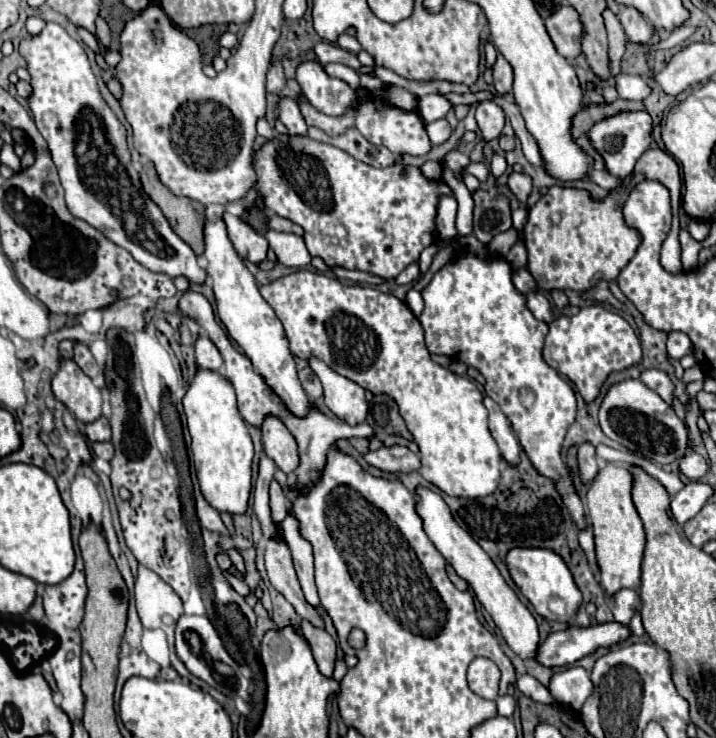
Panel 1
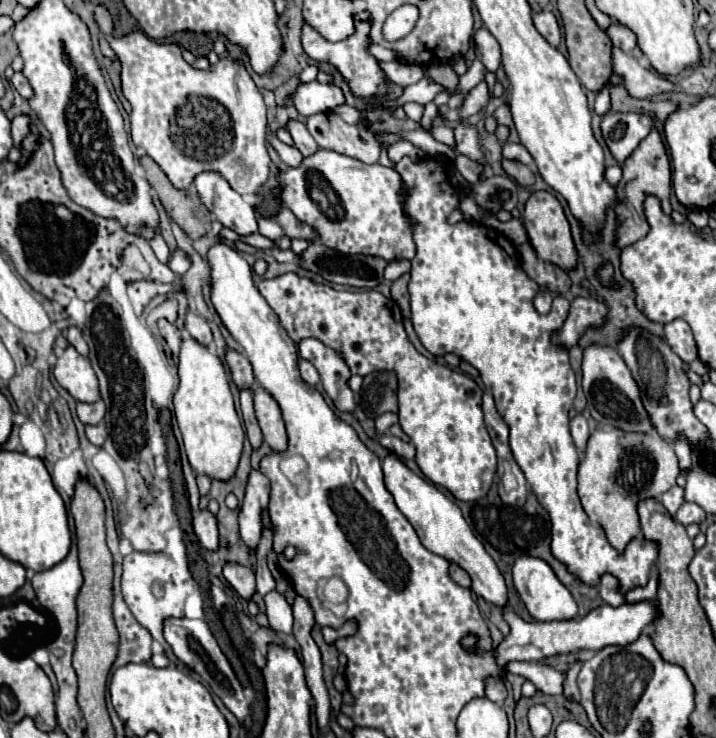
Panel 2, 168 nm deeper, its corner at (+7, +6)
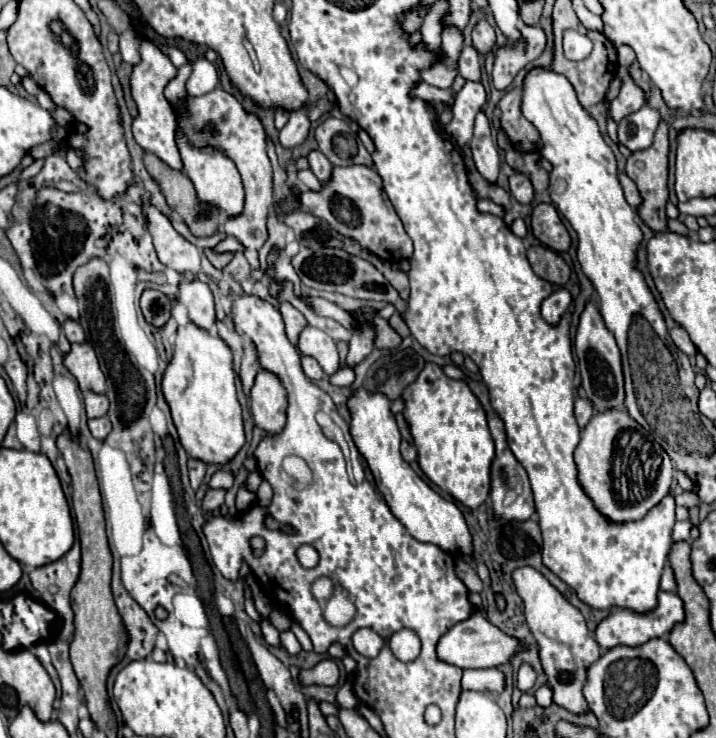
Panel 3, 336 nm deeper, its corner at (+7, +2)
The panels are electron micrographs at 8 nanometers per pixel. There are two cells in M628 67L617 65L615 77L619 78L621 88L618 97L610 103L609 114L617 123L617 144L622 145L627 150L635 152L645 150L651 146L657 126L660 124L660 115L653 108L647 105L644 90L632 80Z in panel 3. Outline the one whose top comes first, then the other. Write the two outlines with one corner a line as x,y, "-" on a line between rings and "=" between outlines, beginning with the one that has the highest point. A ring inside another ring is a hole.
617,65
615,77
619,78
621,88
618,97
609,102
609,114
616,123
647,105
644,90
632,80
632,76
628,72
628,67
=
648,105
640,107
637,112
628,114
617,123
617,144
635,152
651,146
660,115

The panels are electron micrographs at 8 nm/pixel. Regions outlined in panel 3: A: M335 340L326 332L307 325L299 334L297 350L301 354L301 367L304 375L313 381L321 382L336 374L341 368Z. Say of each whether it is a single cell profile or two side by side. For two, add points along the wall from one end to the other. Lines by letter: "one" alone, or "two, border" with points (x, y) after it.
A: two, border (301, 355), (312, 357), (321, 367), (326, 377)

